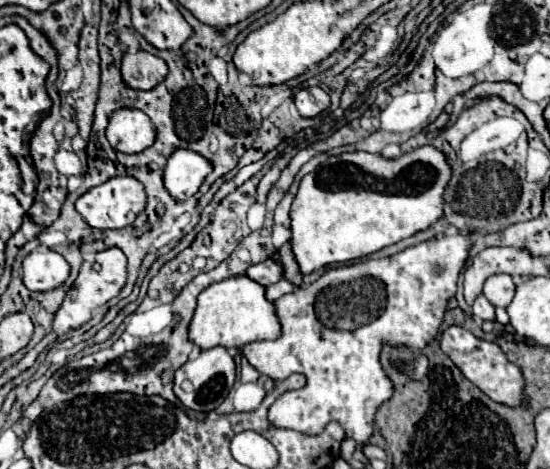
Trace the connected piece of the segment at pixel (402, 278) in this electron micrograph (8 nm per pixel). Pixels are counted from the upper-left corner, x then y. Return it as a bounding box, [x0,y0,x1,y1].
[241,233,469,445]

